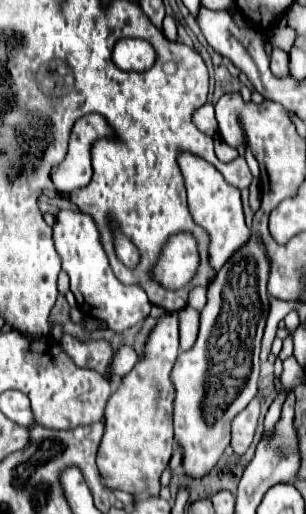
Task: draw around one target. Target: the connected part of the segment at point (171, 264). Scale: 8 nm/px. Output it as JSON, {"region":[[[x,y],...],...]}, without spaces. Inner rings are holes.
{"region":[[[189,233],[173,235],[153,267],[152,277],[169,289],[179,289],[191,281],[197,265],[199,255],[195,239]]]}

